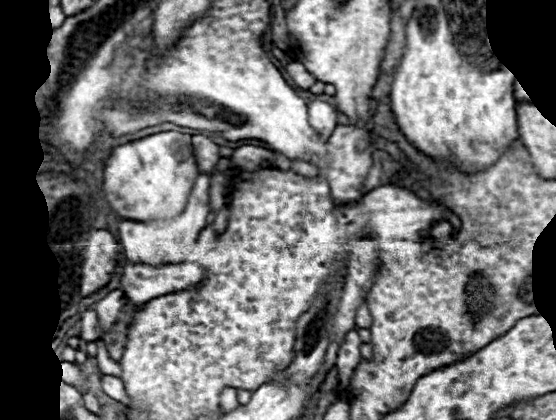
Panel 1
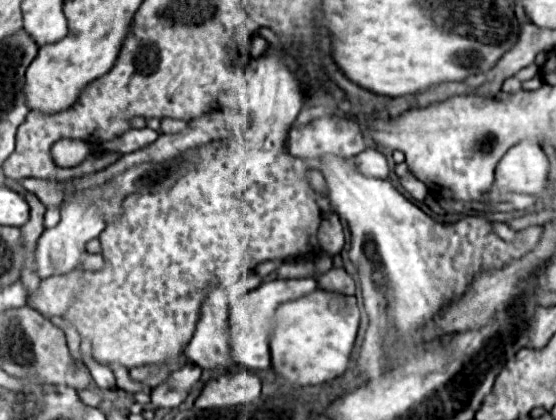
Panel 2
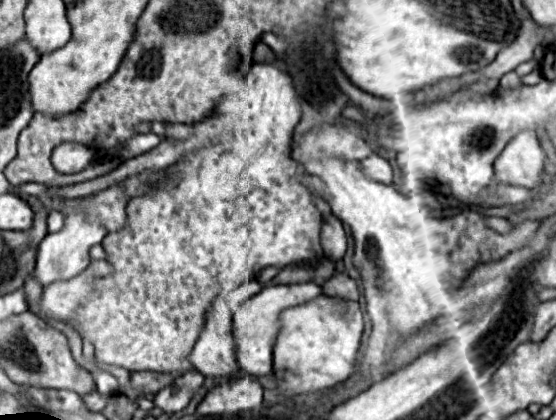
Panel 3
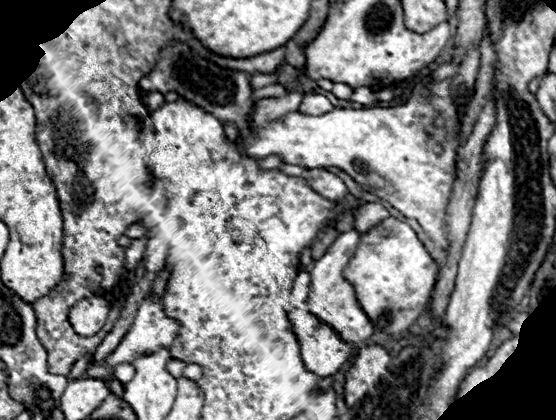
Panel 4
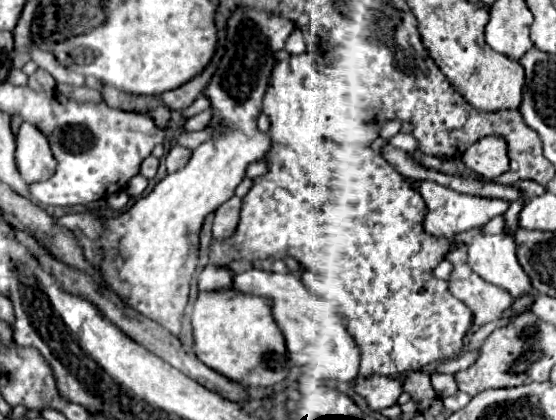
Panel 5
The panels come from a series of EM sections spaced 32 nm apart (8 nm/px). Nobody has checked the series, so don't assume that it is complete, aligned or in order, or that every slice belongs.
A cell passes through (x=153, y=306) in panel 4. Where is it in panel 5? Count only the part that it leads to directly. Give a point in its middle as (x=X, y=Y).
(x=446, y=213)

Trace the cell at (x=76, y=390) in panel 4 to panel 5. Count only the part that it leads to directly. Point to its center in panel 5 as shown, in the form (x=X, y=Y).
(x=546, y=213)

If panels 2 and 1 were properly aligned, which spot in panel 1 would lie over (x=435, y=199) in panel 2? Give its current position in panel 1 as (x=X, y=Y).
(x=286, y=53)

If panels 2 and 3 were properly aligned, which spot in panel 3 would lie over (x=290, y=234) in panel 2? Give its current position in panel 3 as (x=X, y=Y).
(x=292, y=239)

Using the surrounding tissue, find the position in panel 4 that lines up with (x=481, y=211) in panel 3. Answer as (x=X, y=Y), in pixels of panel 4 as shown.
(x=428, y=70)

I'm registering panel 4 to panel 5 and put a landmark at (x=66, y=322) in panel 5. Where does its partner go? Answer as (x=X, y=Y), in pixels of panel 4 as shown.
(x=510, y=147)

